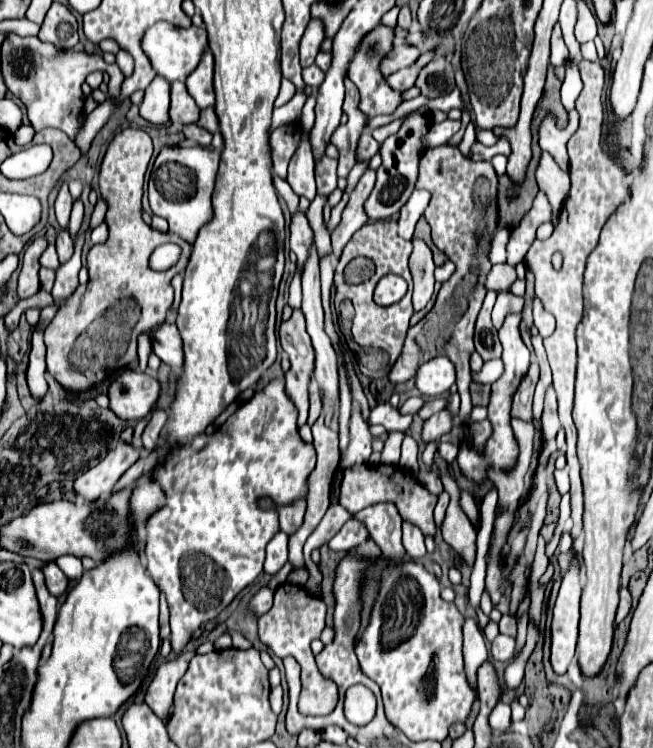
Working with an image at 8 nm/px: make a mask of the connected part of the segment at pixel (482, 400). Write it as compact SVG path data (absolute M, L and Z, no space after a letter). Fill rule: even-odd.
M472 383L470 385L470 397L472 397L472 405L488 405L488 385L480 385L480 383Z

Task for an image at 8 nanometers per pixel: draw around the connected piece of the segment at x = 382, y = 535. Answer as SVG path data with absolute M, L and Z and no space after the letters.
M394 503L370 505L370 507L362 509L356 515L356 519L360 519L368 527L370 537L376 541L376 545L380 547L380 551L386 557L398 559L406 553L404 545L400 541L400 537L402 537L402 517L400 517Z

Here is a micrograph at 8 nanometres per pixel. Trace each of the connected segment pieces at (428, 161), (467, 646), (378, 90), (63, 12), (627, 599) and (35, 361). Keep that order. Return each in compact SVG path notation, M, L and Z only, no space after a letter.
M440 145L434 149L426 149L426 153L422 155L416 187L428 189L432 195L424 215L432 227L432 239L436 247L442 249L450 257L450 261L456 263L456 273L450 277L450 281L442 285L434 309L418 323L420 327L412 327L408 331L404 349L388 377L392 383L408 381L416 375L420 363L436 355L444 355L454 363L456 385L458 391L464 393L468 391L470 385L468 357L474 351L474 341L472 341L474 323L486 295L484 279L488 273L488 247L494 235L494 227L498 227L498 209L496 209L498 177L492 169L492 163L486 161L474 163L468 157L462 157L462 153L456 147Z
M464 619L464 671L470 687L476 691L476 673L478 667L488 659L488 649L484 643L484 635L476 623L476 619Z
M378 25L372 33L368 33L368 37L364 37L364 41L362 41L360 49L356 51L356 57L352 59L352 65L350 65L350 81L360 89L360 109L368 117L392 113L400 105L400 93L396 93L394 89L388 89L388 85L384 85L384 77L378 69L380 59L384 59L392 49L392 39L394 39L394 29L390 29L386 25Z
M52 3L46 21L38 35L42 41L56 45L56 49L70 49L78 43L78 23L66 5Z
M622 587L620 589L620 605L618 605L618 613L616 613L616 623L622 623L626 619L626 615L630 613L630 609L632 609L630 591L628 591L628 587Z
M58 303L50 305L48 309L42 311L42 317L40 317L40 323L36 325L34 333L32 333L32 351L30 351L30 367L26 371L26 379L28 379L28 387L30 387L30 393L36 397L36 399L42 399L44 393L48 391L48 383L46 381L46 346L42 341L42 335L44 335L44 329L48 327L48 321L52 319L52 315L56 315L56 309L58 309Z

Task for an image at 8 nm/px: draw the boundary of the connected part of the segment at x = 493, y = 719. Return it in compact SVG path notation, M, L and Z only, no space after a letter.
M498 701L488 719L490 719L488 723L494 731L506 731L510 727L510 705Z

